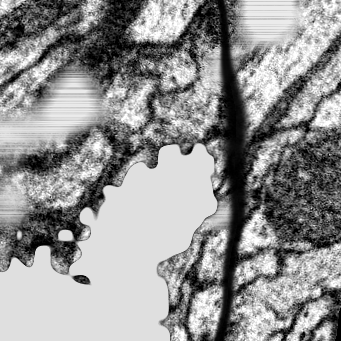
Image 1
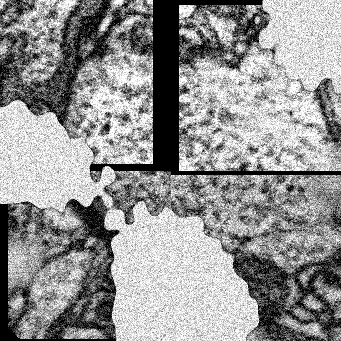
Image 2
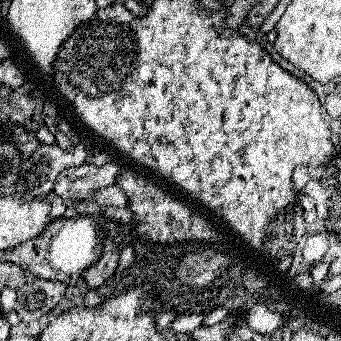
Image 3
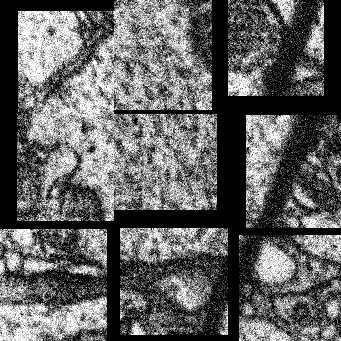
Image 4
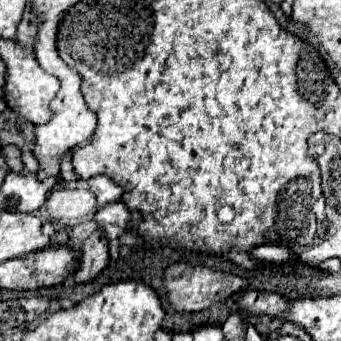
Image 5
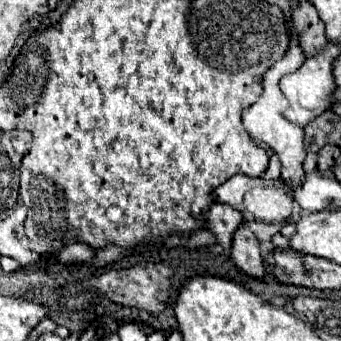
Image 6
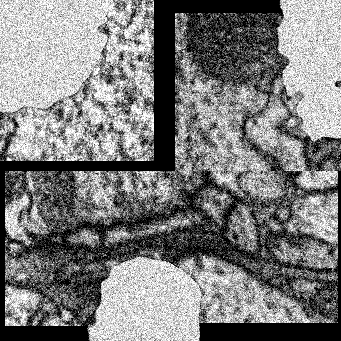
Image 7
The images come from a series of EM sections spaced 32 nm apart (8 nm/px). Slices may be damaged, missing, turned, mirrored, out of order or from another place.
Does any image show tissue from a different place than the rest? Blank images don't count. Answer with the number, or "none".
1

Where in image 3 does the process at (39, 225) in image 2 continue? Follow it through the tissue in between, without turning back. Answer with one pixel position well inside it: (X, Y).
(63, 251)

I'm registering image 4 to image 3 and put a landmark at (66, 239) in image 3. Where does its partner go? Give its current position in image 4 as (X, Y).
(275, 256)

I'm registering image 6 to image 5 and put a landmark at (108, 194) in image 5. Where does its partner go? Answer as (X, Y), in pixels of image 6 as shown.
(232, 194)

